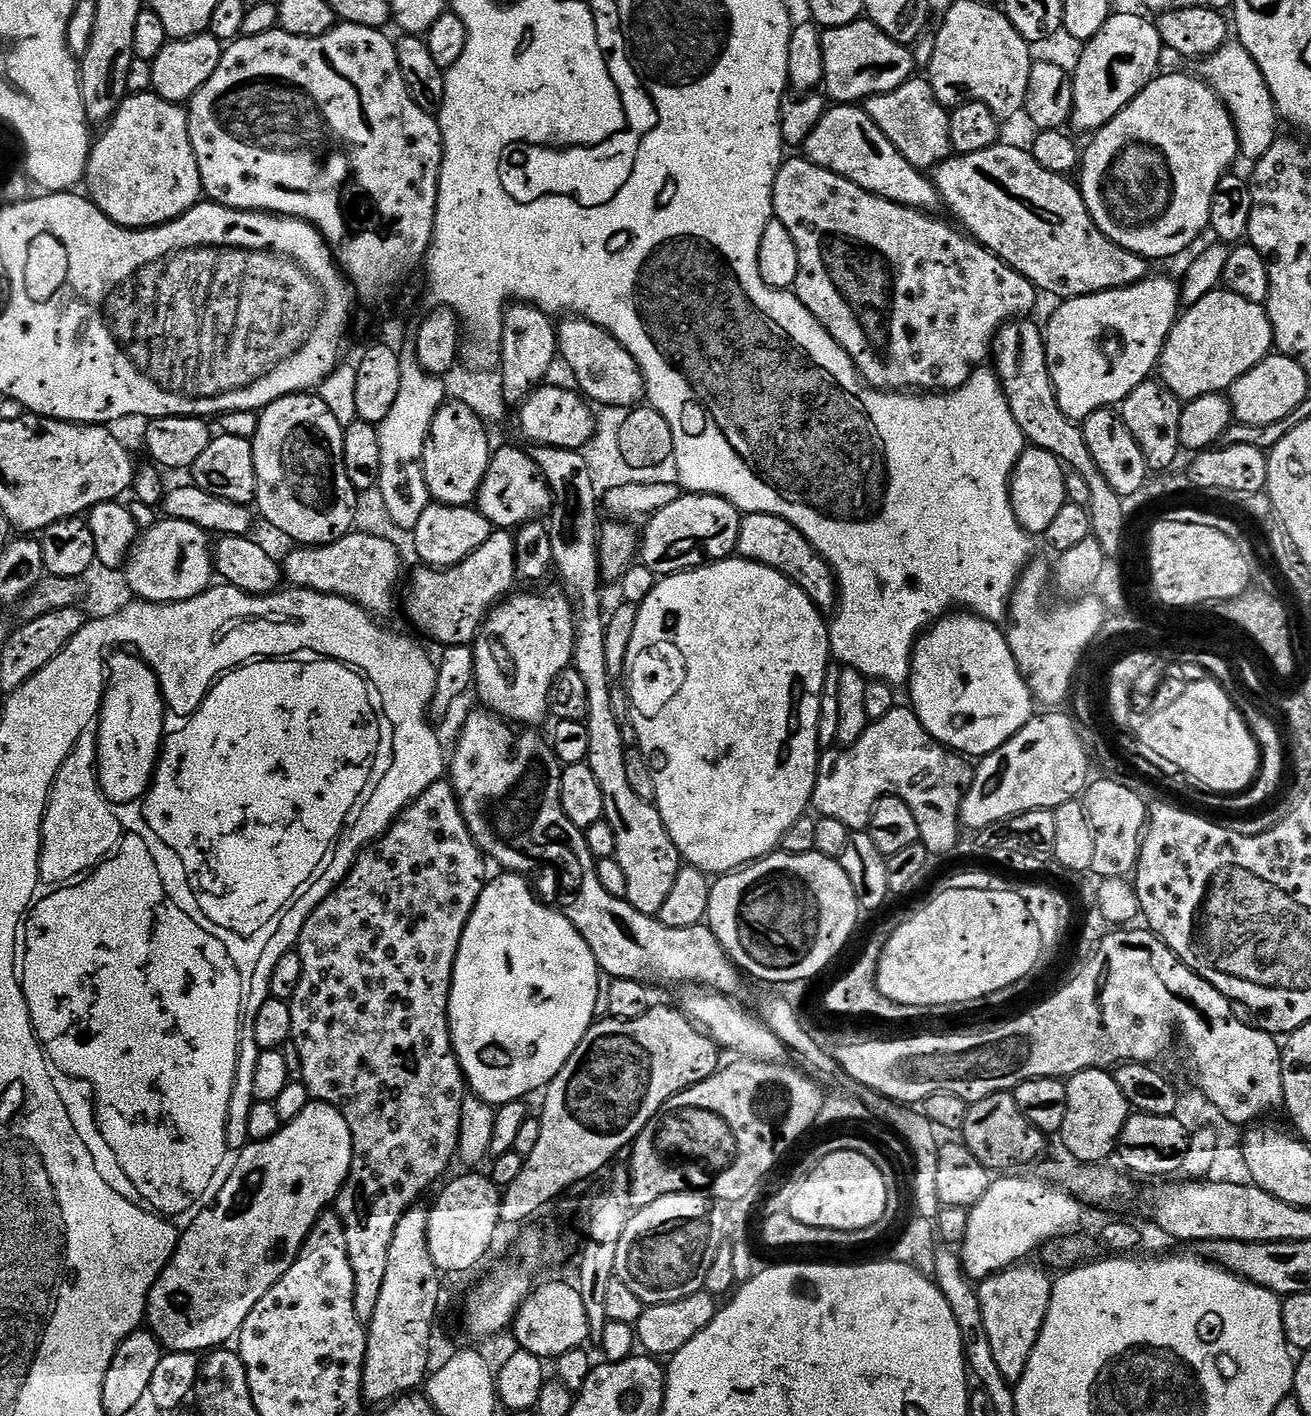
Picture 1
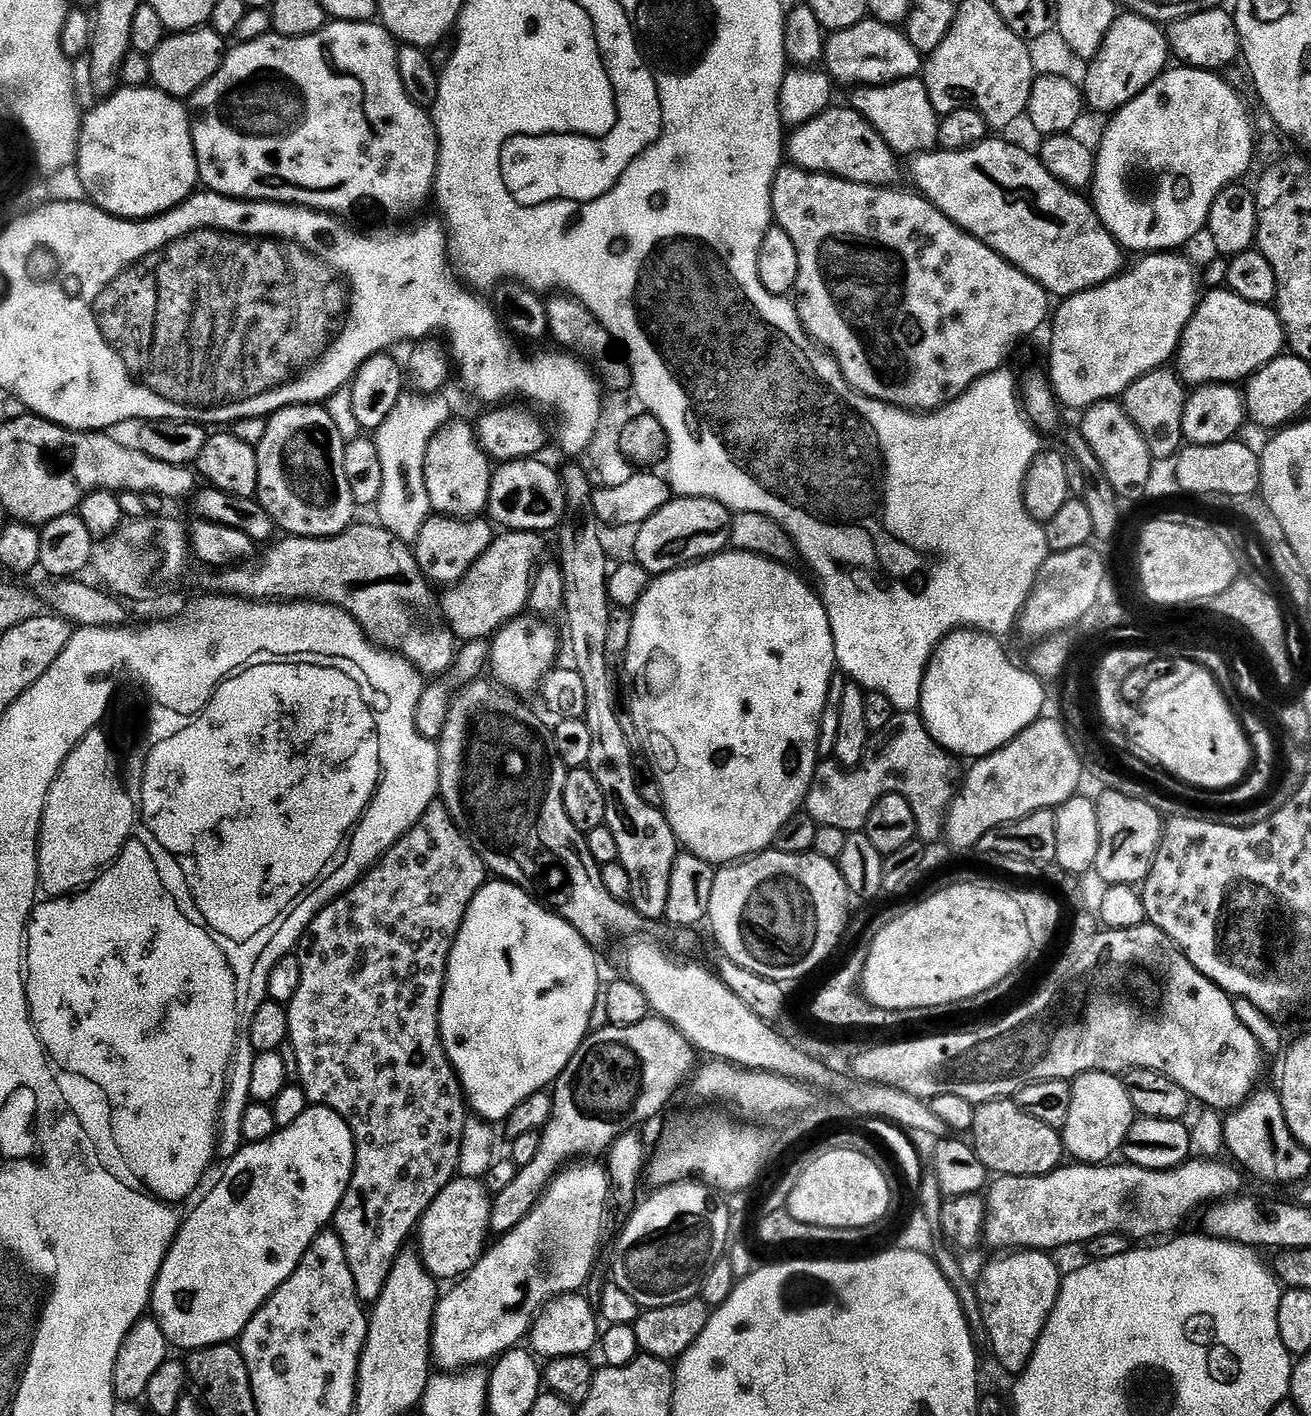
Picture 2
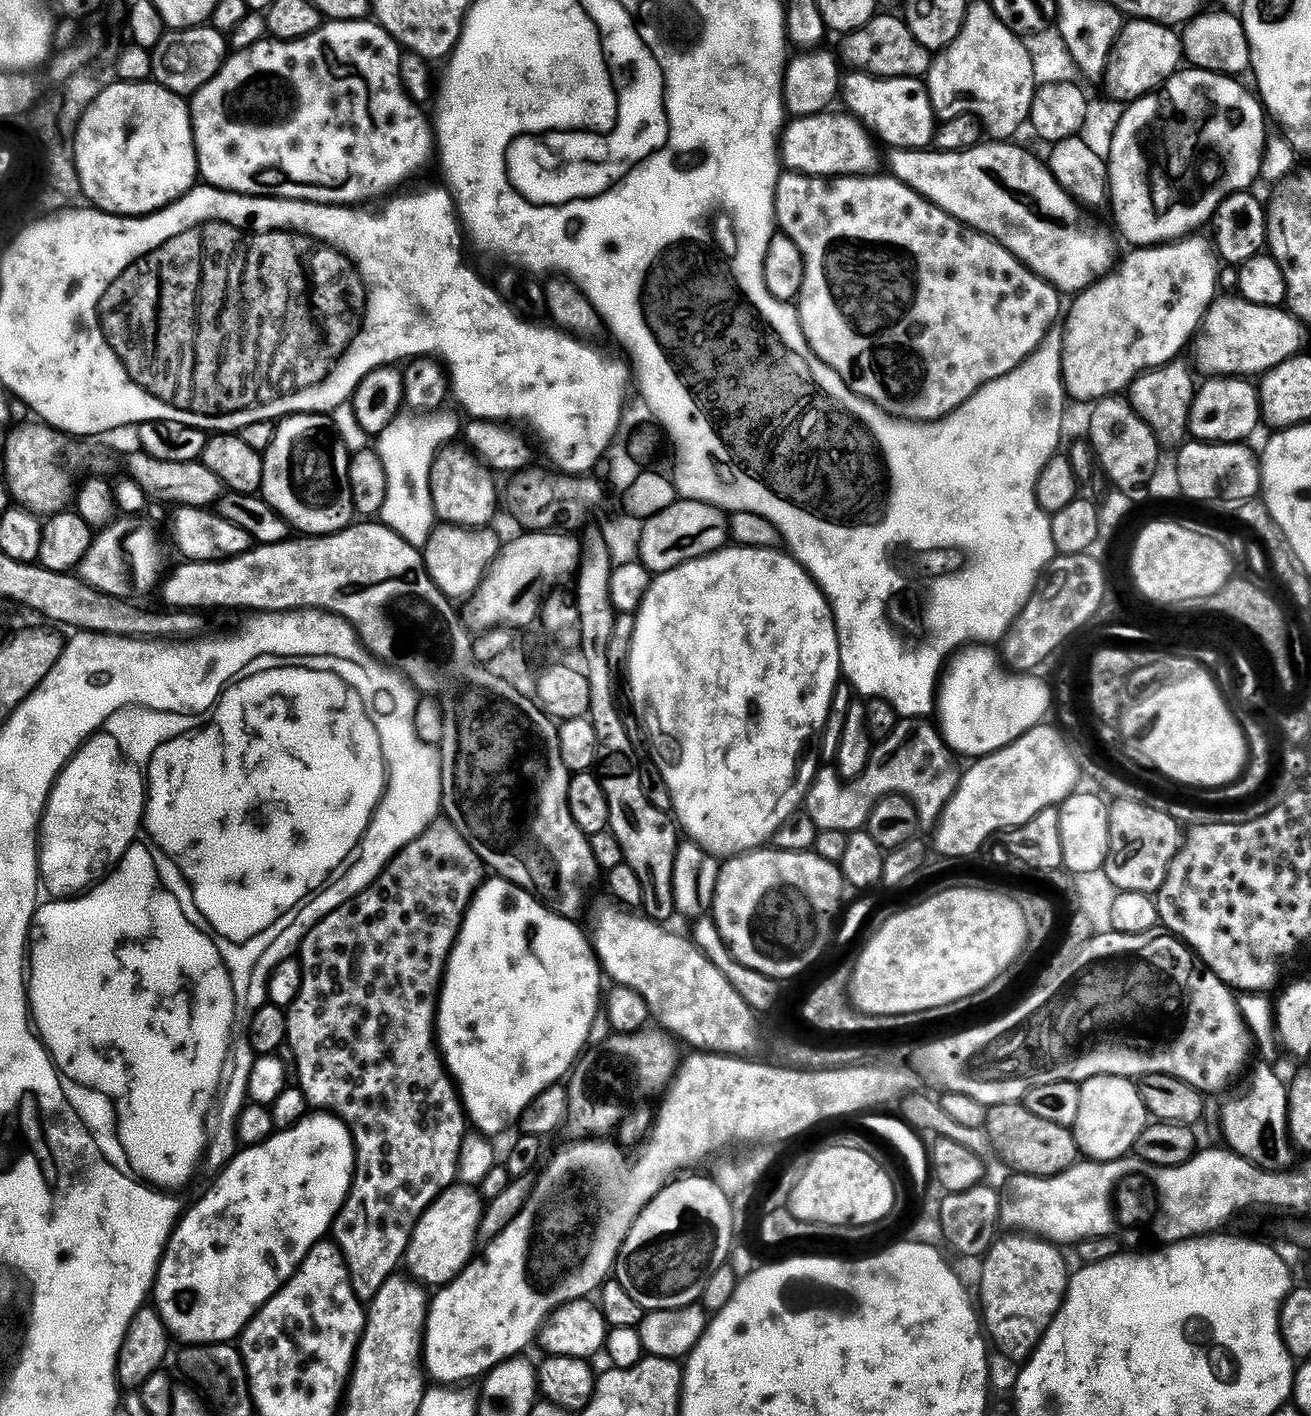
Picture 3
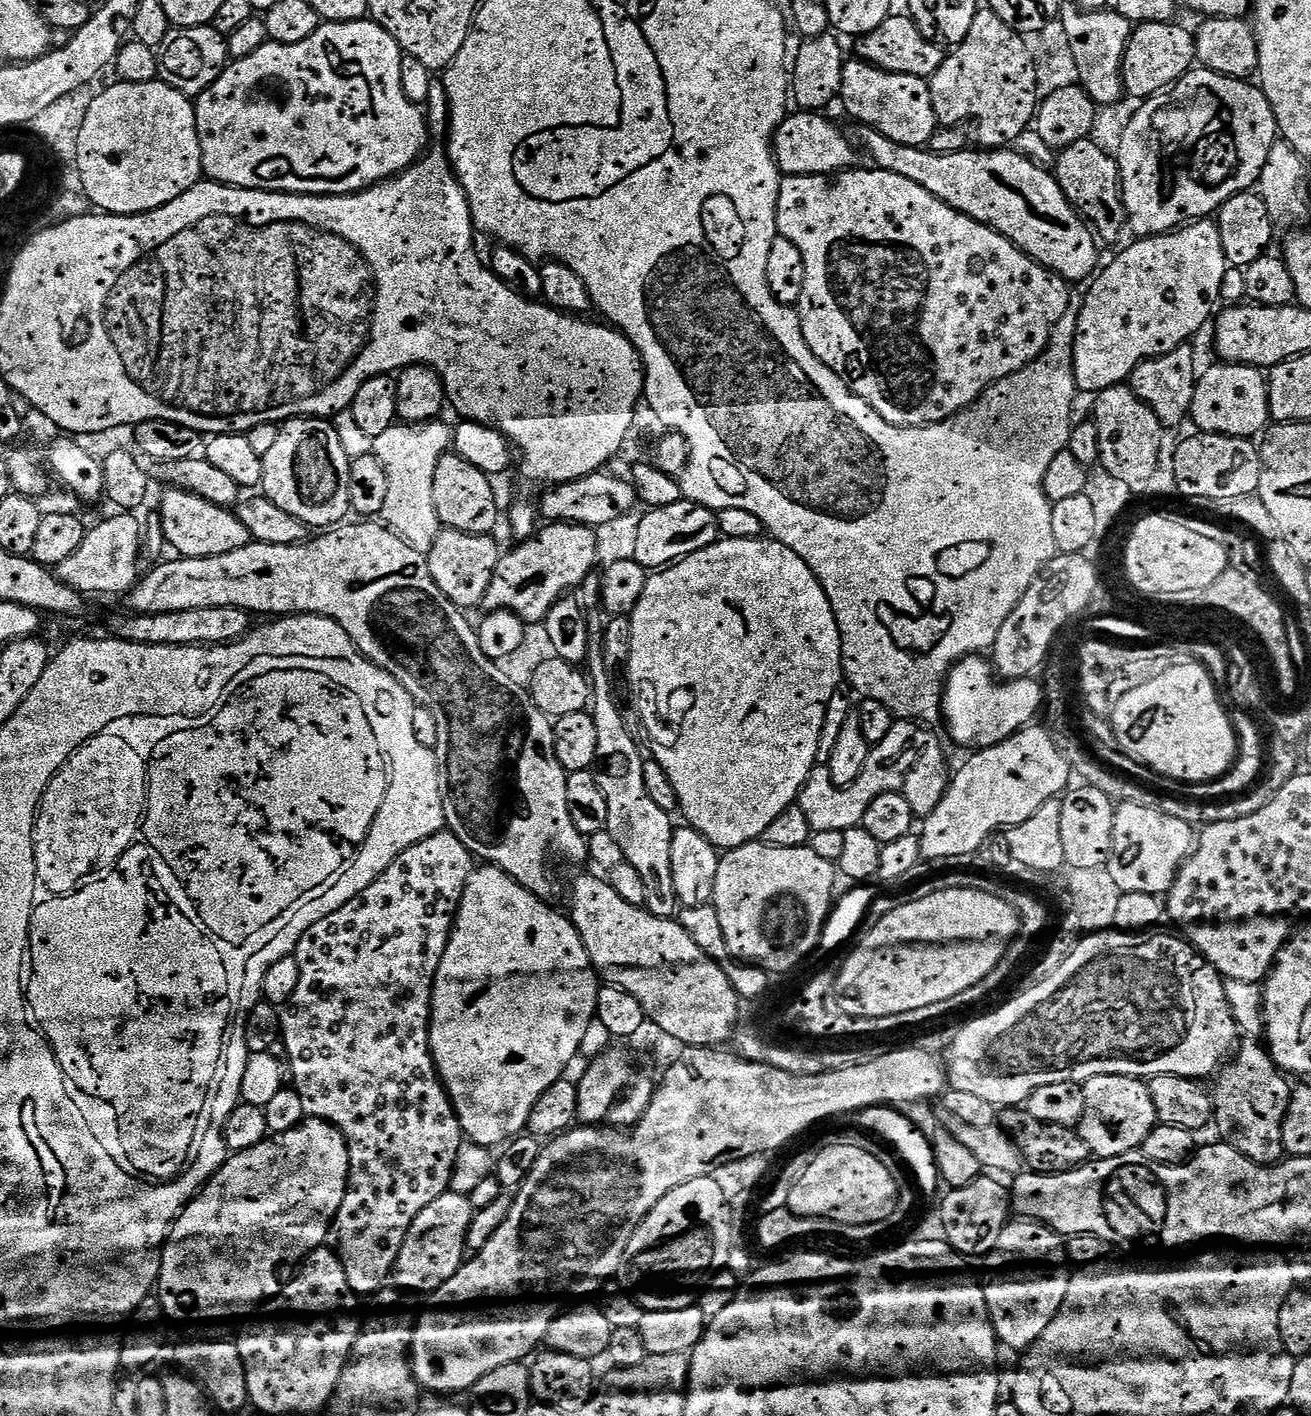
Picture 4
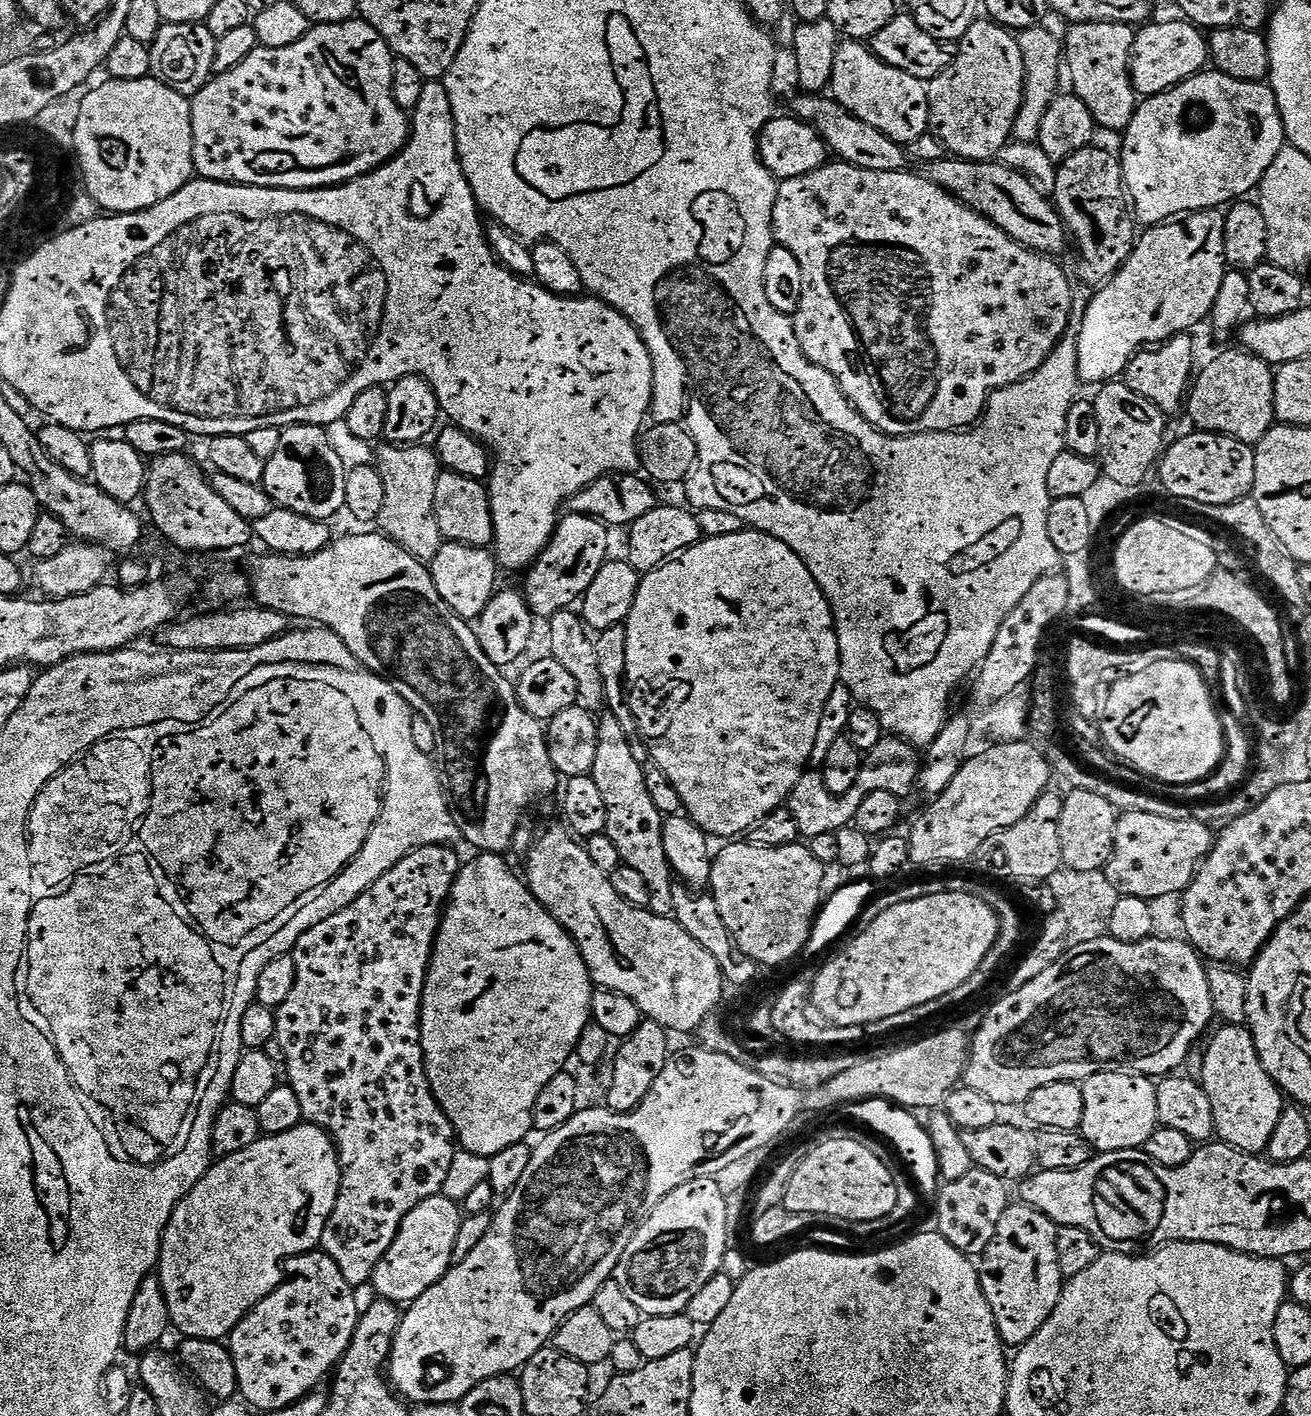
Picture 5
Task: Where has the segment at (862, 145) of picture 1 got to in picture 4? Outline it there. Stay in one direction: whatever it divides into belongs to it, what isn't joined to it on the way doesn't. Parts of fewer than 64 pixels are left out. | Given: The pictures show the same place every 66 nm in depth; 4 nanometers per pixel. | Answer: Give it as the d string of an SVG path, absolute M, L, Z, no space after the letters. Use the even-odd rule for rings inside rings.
M796 110L785 115L784 121L776 129L774 137L776 166L781 173L789 176L826 176L843 172L857 163L857 145L853 144L848 141L847 134L834 121L827 120L824 114Z

